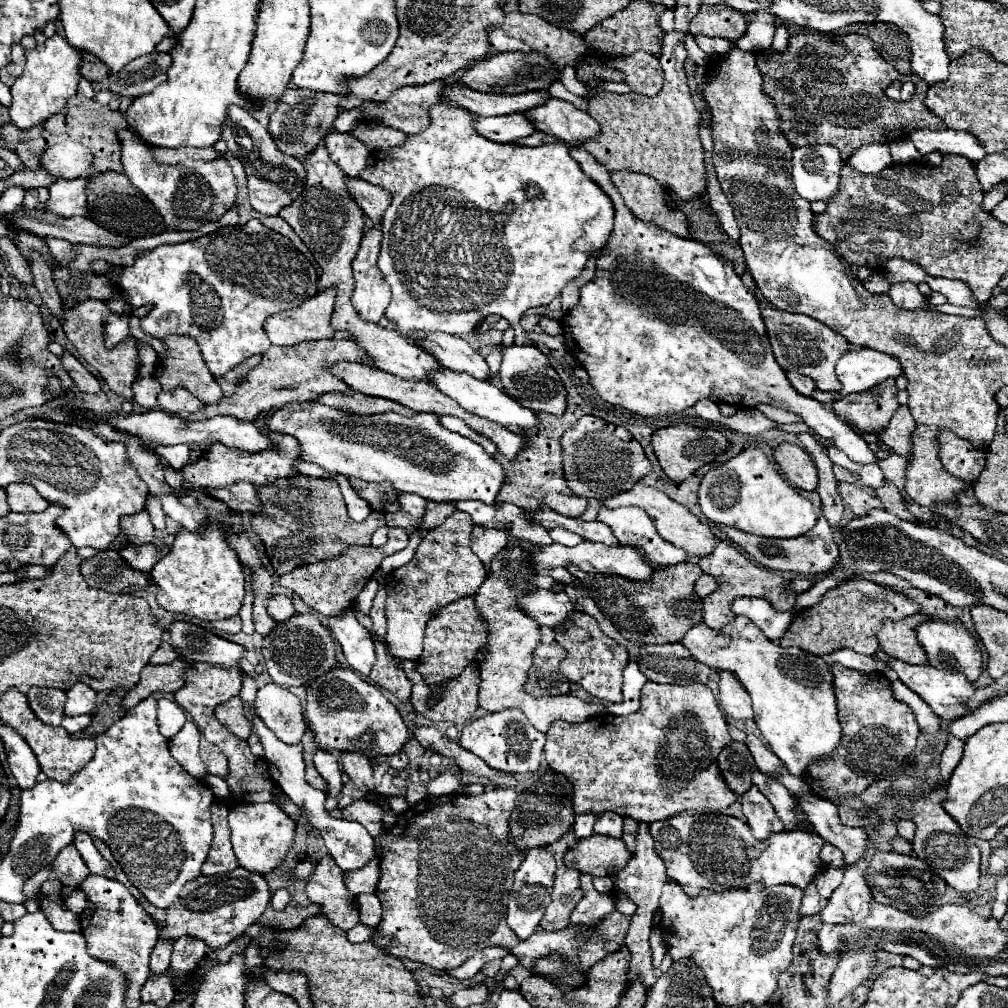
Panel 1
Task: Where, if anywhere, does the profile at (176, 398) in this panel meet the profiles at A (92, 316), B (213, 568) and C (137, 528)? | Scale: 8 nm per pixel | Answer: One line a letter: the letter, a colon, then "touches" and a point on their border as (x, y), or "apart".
A: apart
B: apart
C: apart

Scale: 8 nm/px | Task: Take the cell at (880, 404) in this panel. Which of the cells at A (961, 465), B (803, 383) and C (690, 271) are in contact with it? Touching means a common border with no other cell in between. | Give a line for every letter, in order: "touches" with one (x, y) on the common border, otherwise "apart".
A: apart
B: apart
C: touches (843, 420)

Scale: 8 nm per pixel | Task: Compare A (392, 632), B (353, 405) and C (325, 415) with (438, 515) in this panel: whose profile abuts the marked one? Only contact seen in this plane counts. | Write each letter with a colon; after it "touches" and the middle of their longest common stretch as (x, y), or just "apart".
A: touches (440, 523)
B: apart
C: touches (440, 502)

